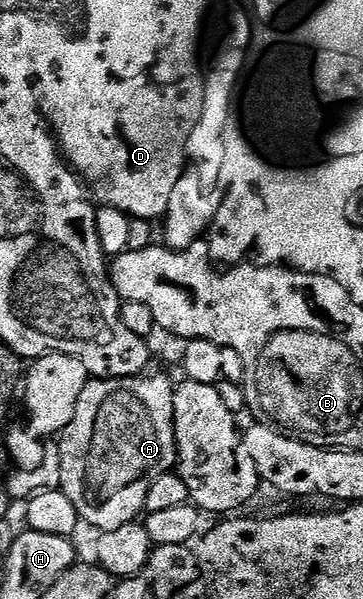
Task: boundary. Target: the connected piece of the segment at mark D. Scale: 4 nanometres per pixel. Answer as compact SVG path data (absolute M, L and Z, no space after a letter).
M84 60L81 72L61 70L61 78L53 78L49 86L38 89L37 100L49 130L59 143L60 153L88 183L98 203L119 209L133 220L164 219L169 212L171 192L175 192L175 184L179 184L187 166L187 147L181 143L181 130L177 130L181 123L176 120L175 109L165 115L162 113L153 86L145 86L145 82L137 82L137 86L117 86L117 82L109 82L109 74L105 74L101 62L89 64Z

